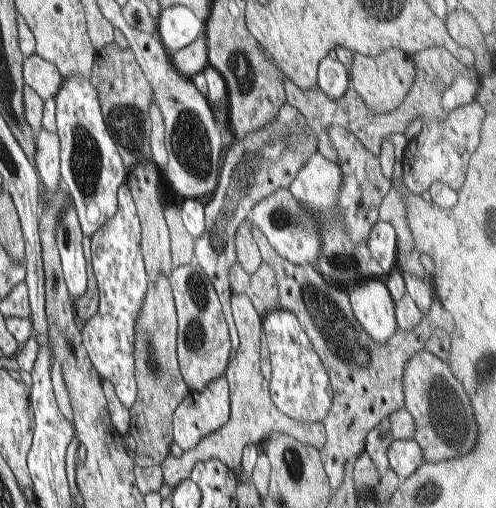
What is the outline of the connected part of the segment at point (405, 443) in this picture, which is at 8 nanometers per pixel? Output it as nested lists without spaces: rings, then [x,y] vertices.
[[[395,439],[388,452],[388,467],[402,479],[412,476],[426,461],[422,448],[413,439]]]

